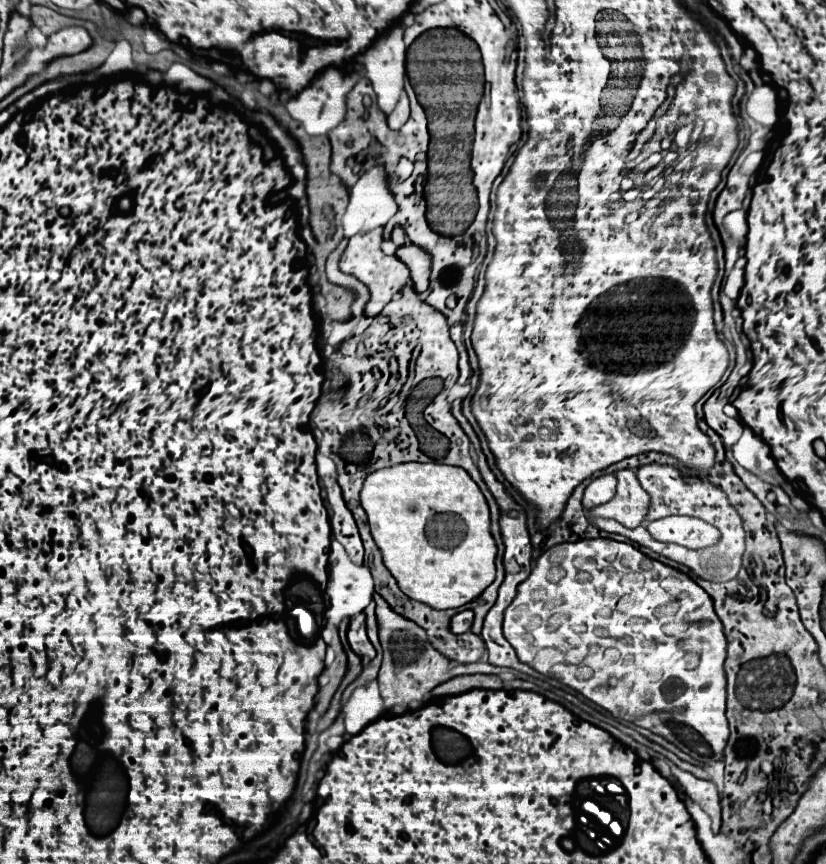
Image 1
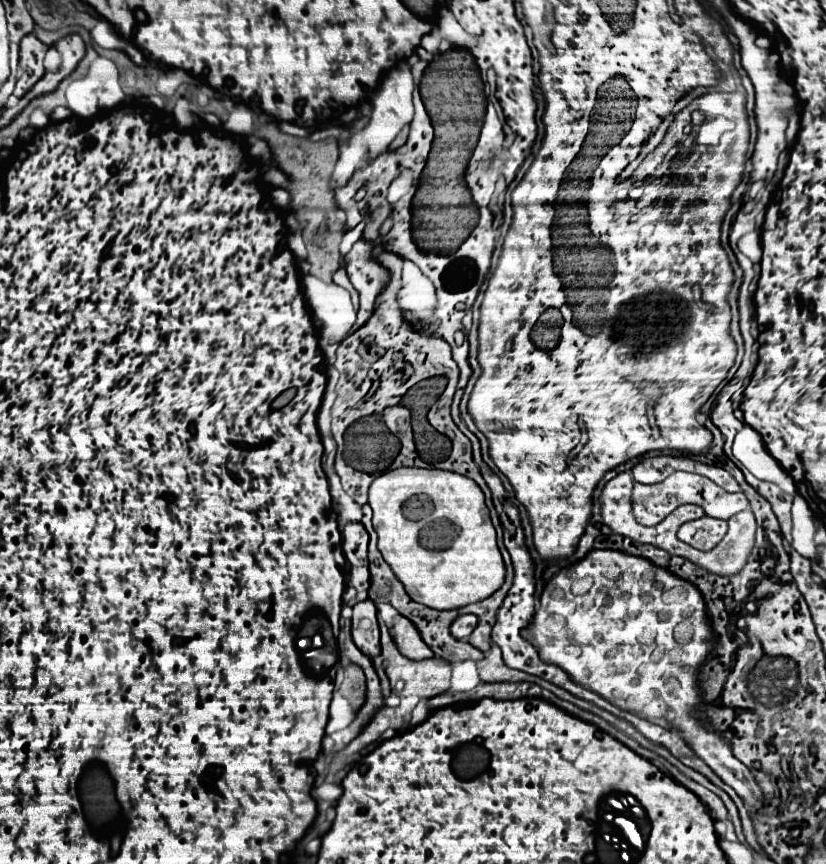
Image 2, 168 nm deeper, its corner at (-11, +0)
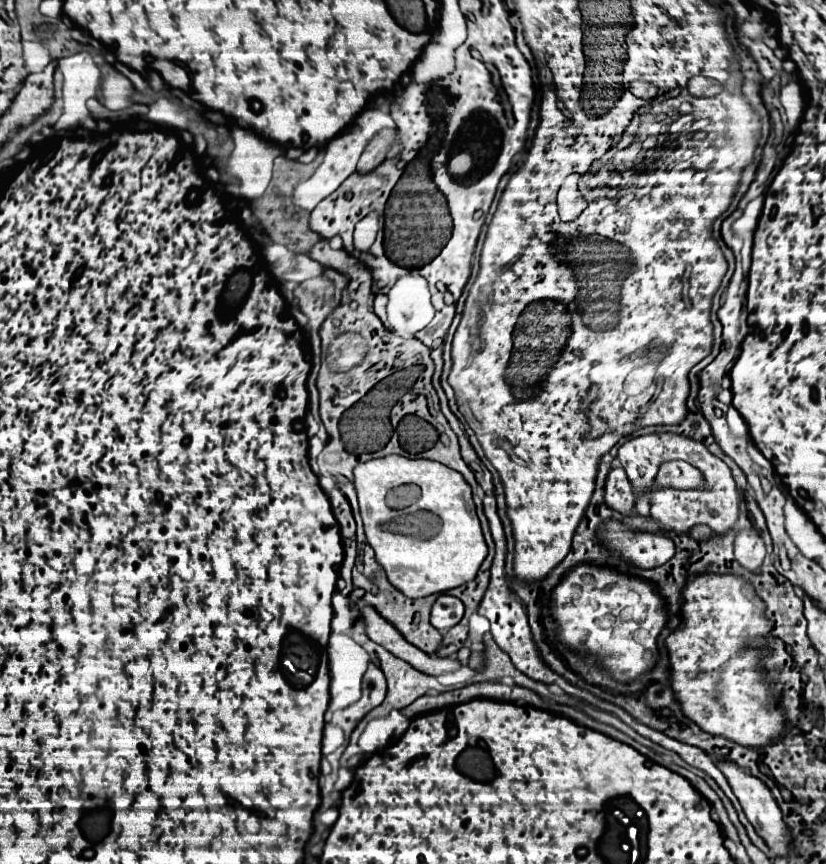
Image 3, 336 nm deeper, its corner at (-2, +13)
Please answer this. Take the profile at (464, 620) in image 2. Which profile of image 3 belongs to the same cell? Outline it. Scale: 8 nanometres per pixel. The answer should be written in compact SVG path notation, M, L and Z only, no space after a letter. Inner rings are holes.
M440 594L432 606L430 622L434 628L444 632L450 626L456 626L462 620L462 614L464 614L464 606L458 598L454 598L450 594Z

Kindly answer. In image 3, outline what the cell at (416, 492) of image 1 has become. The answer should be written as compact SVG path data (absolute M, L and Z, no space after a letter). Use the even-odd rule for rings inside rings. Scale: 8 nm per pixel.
M384 456L358 464L354 468L354 486L360 500L360 514L364 520L368 544L374 548L376 560L386 570L386 576L394 588L404 592L408 598L422 598L458 588L476 578L482 562L488 556L488 546L476 516L470 484L462 478L462 474L426 458ZM420 510L432 512L434 520L412 520L412 516L420 514Z

